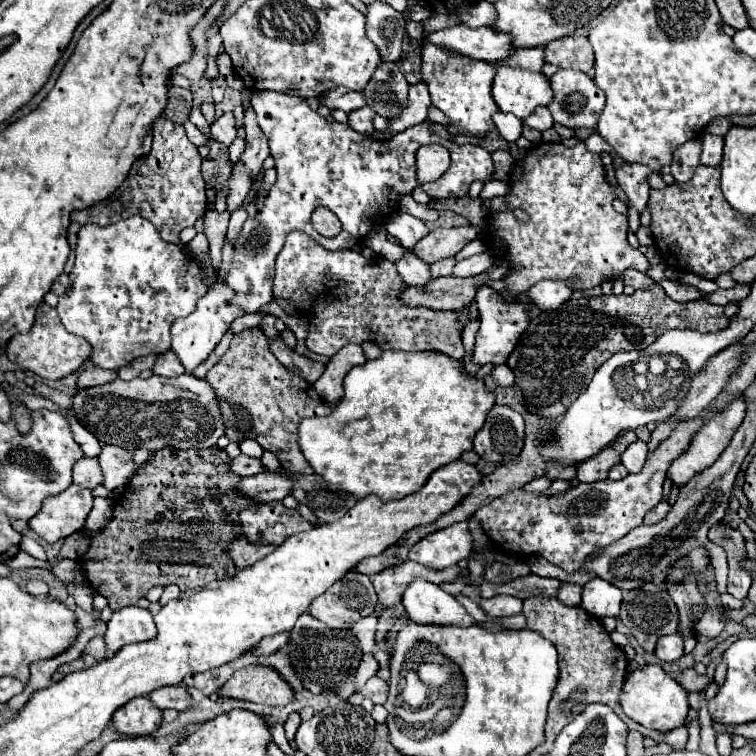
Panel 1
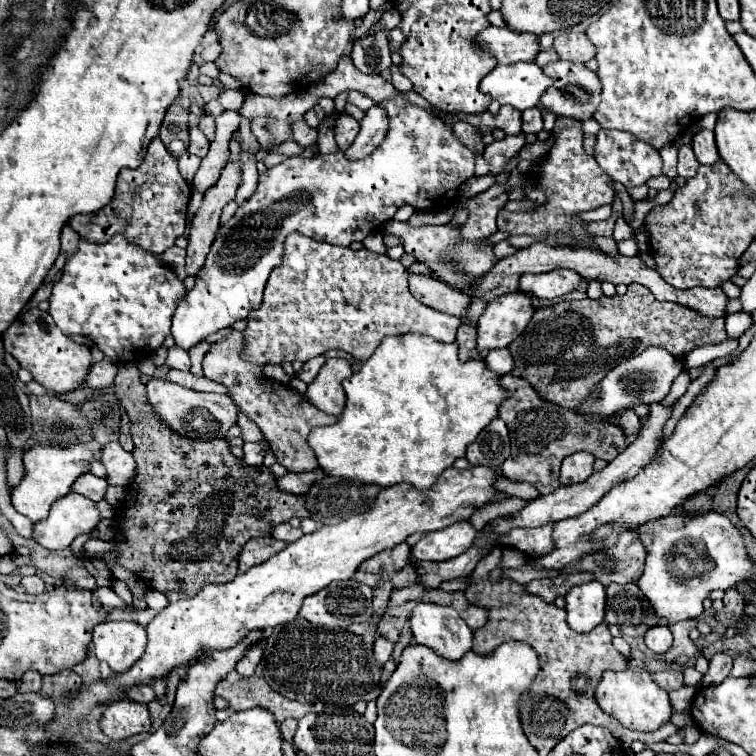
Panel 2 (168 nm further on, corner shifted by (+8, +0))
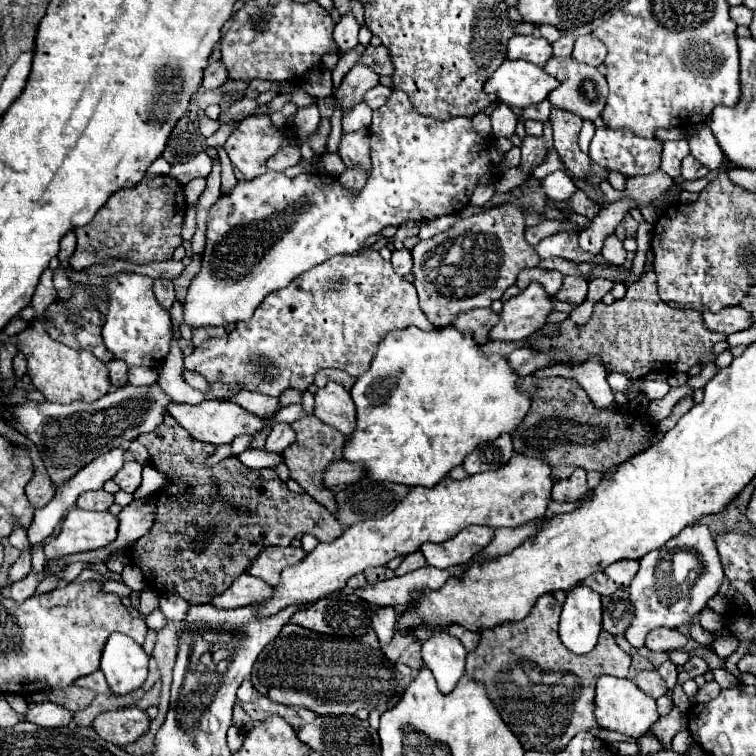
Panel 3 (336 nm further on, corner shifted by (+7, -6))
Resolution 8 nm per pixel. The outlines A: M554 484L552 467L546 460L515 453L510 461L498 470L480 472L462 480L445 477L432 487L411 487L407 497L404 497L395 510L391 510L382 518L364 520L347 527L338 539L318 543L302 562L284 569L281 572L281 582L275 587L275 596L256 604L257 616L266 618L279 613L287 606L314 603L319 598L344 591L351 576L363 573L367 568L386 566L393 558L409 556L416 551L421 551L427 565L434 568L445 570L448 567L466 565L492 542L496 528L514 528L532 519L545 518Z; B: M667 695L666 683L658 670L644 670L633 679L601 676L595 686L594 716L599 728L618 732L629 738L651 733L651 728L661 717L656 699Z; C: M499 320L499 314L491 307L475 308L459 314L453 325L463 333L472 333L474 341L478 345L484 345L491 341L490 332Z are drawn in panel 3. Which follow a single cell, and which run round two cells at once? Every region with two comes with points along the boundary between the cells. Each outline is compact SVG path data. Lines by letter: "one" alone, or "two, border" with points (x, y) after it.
A: two, border (494, 529), (483, 524), (467, 525), (445, 541), (424, 543), (420, 550)
B: two, border (633, 679), (632, 681), (639, 689), (655, 699)
C: one

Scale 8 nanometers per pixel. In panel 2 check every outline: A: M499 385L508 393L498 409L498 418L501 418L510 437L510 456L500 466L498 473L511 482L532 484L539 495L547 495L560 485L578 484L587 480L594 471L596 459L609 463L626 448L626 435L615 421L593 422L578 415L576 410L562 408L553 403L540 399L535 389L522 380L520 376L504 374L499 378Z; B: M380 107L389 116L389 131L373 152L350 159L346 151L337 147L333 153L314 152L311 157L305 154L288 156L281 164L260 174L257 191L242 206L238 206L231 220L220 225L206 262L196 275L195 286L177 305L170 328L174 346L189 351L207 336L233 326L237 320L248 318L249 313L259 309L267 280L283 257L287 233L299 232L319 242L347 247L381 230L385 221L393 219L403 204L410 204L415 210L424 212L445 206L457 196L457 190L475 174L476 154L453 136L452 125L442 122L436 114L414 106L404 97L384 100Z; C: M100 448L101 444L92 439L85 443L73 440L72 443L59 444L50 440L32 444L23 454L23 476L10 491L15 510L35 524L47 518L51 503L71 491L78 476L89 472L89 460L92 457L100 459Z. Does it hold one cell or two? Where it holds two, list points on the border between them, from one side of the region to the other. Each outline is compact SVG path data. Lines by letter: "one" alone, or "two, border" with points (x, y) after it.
A: two, border (595, 459), (586, 450), (574, 451), (567, 455), (560, 463), (560, 484)
B: one
C: one

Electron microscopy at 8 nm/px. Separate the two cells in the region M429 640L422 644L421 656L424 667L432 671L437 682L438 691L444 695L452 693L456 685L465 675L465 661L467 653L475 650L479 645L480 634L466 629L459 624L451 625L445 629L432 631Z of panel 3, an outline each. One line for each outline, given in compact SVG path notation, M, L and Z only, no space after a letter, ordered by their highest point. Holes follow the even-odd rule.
M459 624L449 626L447 631L450 636L461 642L461 646L464 646L466 653L472 652L479 645L481 638L479 632L473 632L463 626L459 626Z
M436 629L431 635L422 644L422 661L424 667L432 671L438 691L448 695L465 675L467 653L461 642L450 636L447 630Z

